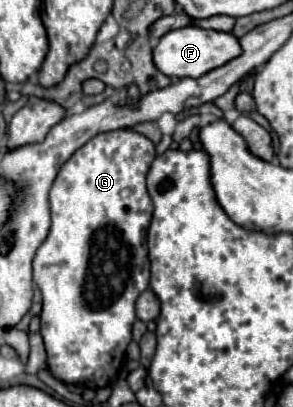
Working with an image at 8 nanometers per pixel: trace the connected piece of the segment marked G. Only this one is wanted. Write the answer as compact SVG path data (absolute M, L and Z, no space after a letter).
M131 130L103 132L61 166L51 186L51 230L35 254L33 280L43 294L41 336L47 352L47 372L59 382L97 390L117 378L125 360L131 326L137 320L135 300L149 286L147 228L153 216L153 202L145 188L145 176L153 158L155 144L143 134Z

